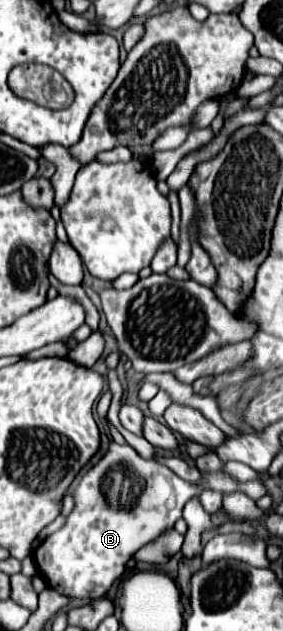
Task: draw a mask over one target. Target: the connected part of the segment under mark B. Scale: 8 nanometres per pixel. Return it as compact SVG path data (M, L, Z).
M110 442L100 462L88 470L88 474L72 492L76 506L68 514L66 524L58 532L50 534L32 552L38 574L44 578L46 586L69 598L98 600L109 591L112 580L122 576L124 564L142 546L172 530L174 522L182 516L184 504L192 496L200 496L204 488L212 488L222 494L242 490L252 500L258 500L266 494L262 482L238 484L232 478L220 474L222 462L214 452L198 456L196 466L202 472L202 486L194 486L178 478L168 466L160 462L140 458L138 452L128 444Z

